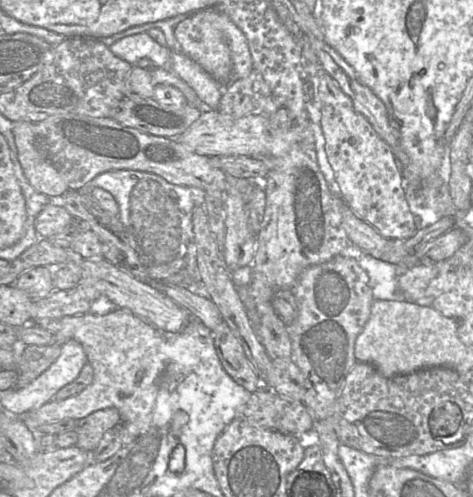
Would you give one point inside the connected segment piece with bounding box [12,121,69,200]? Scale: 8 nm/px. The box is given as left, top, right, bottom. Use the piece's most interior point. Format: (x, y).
(42, 175)

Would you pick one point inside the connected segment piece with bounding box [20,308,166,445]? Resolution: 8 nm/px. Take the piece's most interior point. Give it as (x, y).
(126, 352)

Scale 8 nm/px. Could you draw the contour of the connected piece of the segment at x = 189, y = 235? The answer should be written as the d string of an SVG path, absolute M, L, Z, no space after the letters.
M135 170L104 172L89 183L86 191L95 187L110 192L115 198L127 241L152 281L188 287L200 285L192 222L195 207L192 187L174 185L156 174Z

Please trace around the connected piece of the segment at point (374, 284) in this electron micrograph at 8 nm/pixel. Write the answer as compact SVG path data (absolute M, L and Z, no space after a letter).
M350 242L342 255L354 258L369 277L374 301L405 300L397 287L398 276L405 270L396 264L379 260Z

